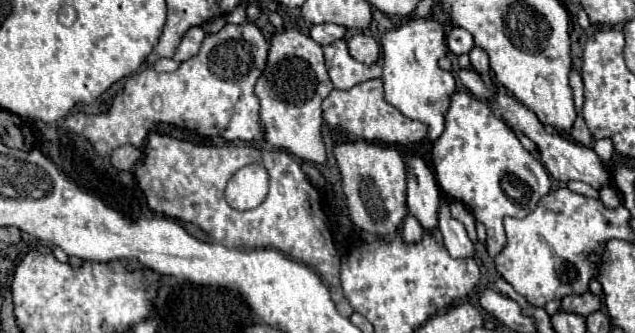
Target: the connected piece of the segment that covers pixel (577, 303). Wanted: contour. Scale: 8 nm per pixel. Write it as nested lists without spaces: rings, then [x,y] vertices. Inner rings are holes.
[[[590,291],[584,295],[568,295],[562,299],[562,311],[566,313],[576,313],[580,317],[588,317],[592,311],[600,309],[600,299],[592,295]]]

